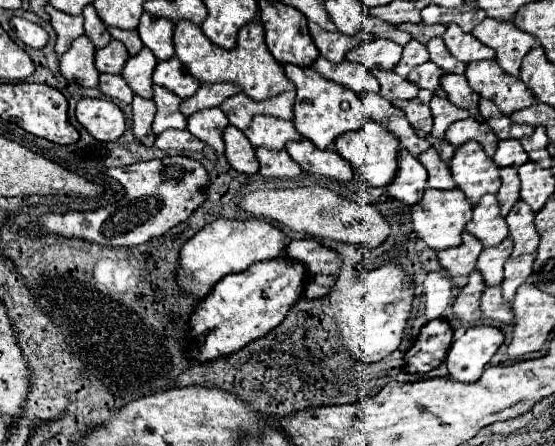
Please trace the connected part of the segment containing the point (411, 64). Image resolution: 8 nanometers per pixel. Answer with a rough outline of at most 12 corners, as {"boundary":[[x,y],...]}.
{"boundary":[[410,40],[394,72],[406,76],[428,62],[424,44]]}

